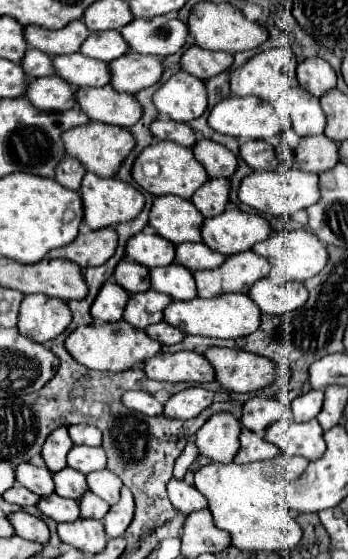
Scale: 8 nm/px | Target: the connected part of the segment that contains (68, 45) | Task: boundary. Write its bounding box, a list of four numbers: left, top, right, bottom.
[23,19,89,55]

